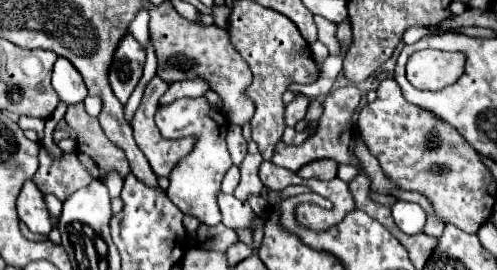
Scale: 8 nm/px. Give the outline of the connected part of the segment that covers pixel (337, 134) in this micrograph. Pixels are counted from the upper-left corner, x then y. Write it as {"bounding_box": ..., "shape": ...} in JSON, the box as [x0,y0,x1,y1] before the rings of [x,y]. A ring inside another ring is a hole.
{"bounding_box":[273,87,361,171],"shape":[[[343,87],[335,93],[331,93],[325,101],[325,111],[319,119],[319,129],[313,137],[309,137],[305,143],[297,145],[297,147],[285,147],[281,141],[277,143],[275,147],[275,155],[273,155],[273,163],[279,165],[279,167],[285,167],[285,169],[291,169],[291,171],[297,171],[299,167],[315,161],[315,159],[323,159],[323,157],[329,157],[329,159],[335,159],[337,163],[357,163],[357,157],[353,157],[349,153],[349,139],[351,139],[351,115],[357,107],[357,103],[361,101],[361,93],[357,87]]]}

